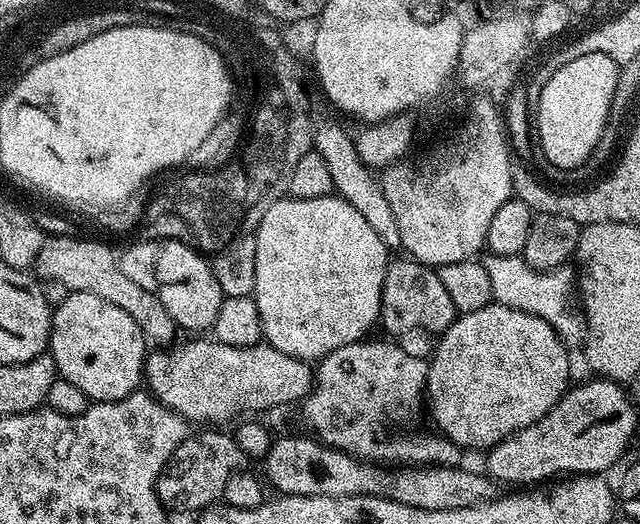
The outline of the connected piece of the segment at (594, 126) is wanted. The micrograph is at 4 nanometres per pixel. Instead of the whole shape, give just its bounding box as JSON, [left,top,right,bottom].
[535,52,619,170]

